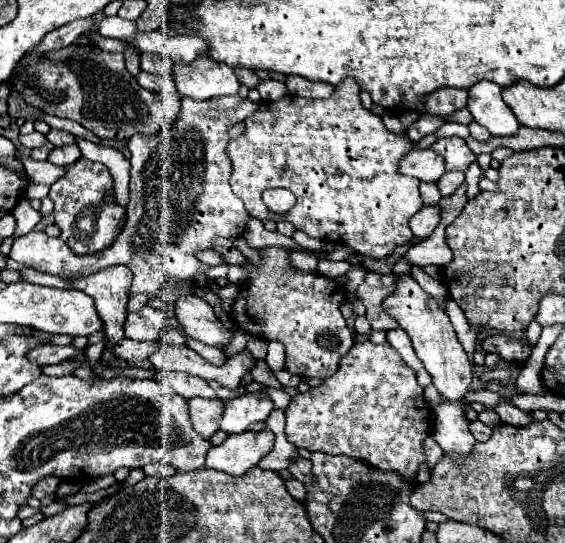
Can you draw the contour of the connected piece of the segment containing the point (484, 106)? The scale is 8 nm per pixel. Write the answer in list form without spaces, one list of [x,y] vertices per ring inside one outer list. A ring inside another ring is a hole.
[[[477,82],[469,88],[467,108],[493,136],[513,136],[519,130],[517,118],[501,98],[501,88],[493,82]]]

